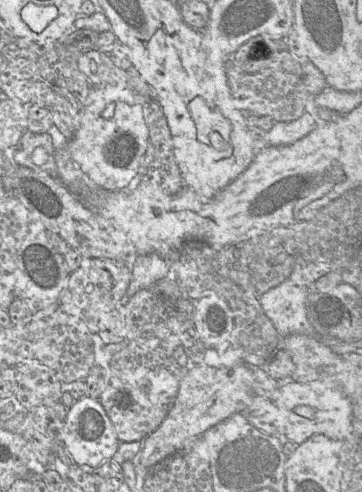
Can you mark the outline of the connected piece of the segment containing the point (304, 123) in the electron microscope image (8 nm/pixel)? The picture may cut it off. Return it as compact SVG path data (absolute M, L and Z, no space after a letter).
M305 112L299 119L290 122L275 122L266 132L267 146L285 146L303 138L317 127L314 118Z

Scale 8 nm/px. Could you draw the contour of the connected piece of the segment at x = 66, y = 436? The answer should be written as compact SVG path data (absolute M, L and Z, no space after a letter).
M86 395L75 400L67 410L67 417L62 428L62 444L78 465L97 468L115 456L120 441L101 402Z

